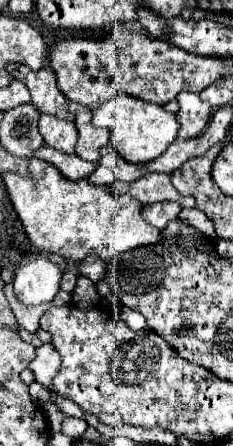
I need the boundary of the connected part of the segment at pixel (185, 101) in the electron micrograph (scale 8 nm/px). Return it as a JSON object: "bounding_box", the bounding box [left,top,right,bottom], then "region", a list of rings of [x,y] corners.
{"bounding_box":[176,91,212,139],"region":[[[182,91],[178,95],[178,103],[180,103],[180,111],[176,115],[182,125],[178,137],[192,139],[192,137],[202,135],[206,125],[212,119],[210,103],[204,103],[198,93],[188,93],[188,91]]]}

